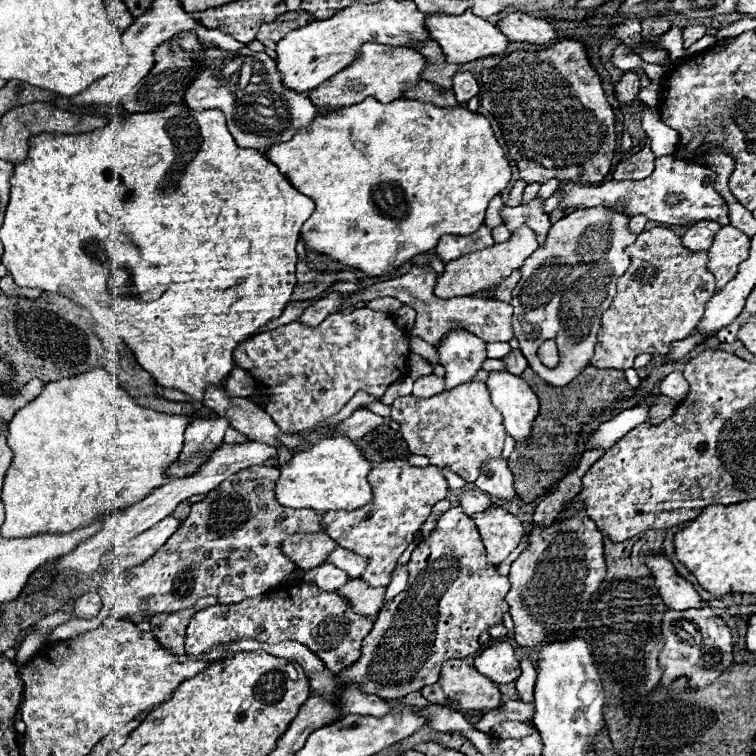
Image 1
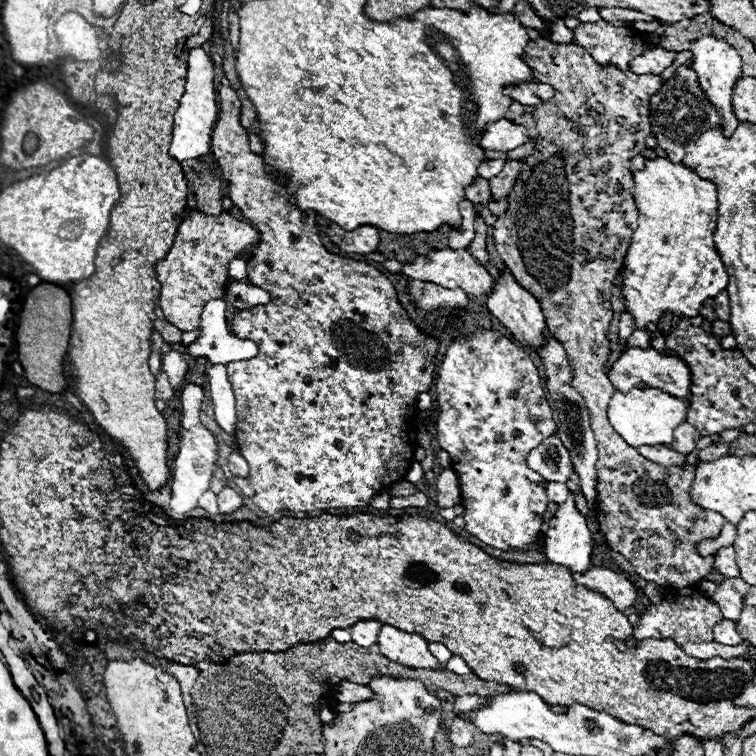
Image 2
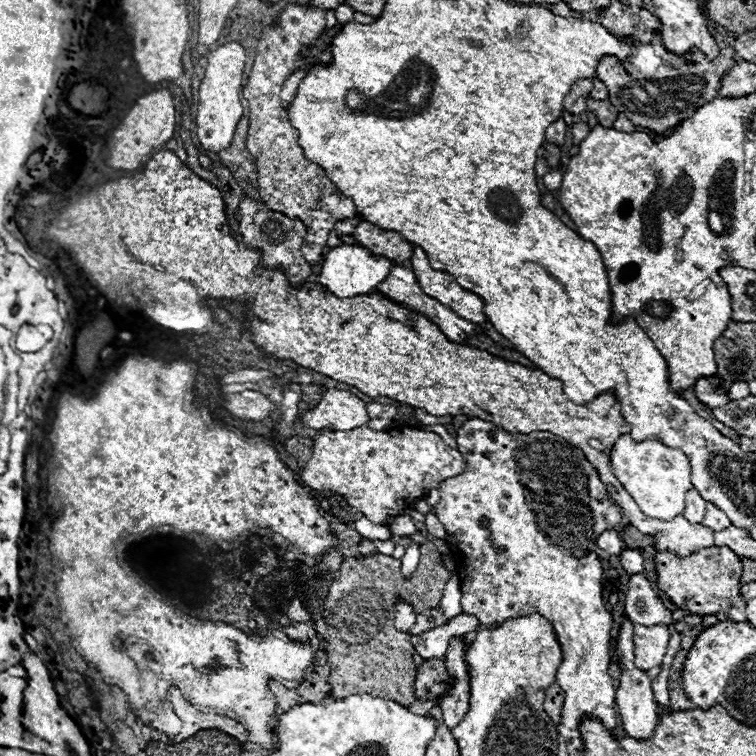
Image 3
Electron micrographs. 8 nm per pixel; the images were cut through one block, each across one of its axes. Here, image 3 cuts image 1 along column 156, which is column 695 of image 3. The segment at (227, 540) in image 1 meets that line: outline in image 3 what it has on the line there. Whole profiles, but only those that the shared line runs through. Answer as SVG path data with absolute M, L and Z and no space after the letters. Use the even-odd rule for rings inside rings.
M712 546L692 552L690 556L676 556L668 550L656 552L658 588L682 610L708 616L724 612L730 620L746 620L746 602L740 596L742 562L730 548Z

